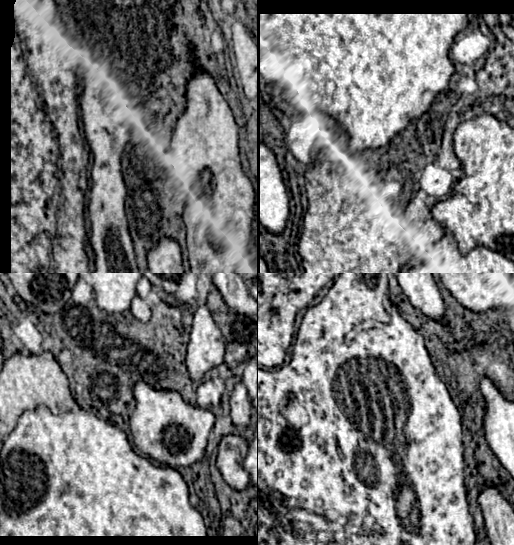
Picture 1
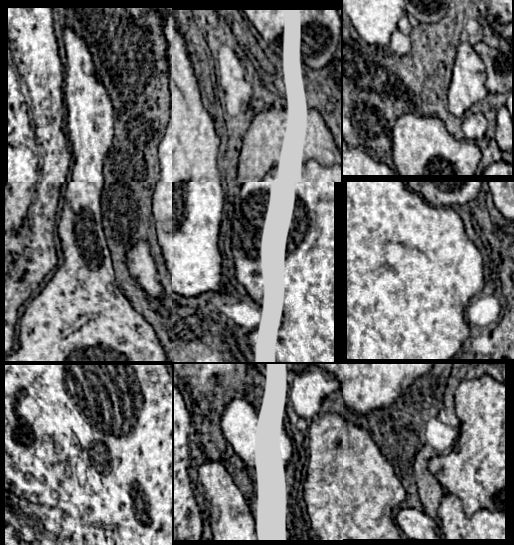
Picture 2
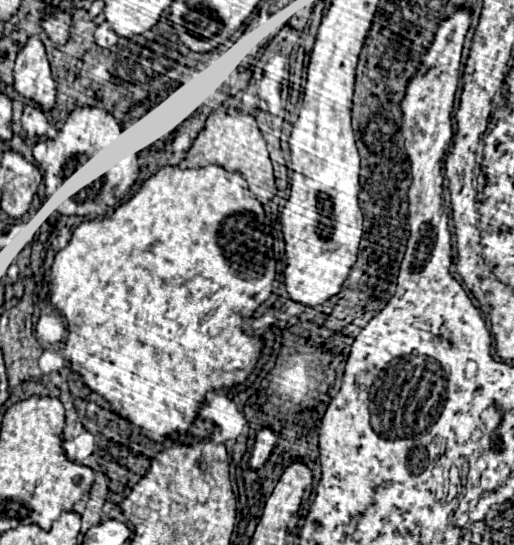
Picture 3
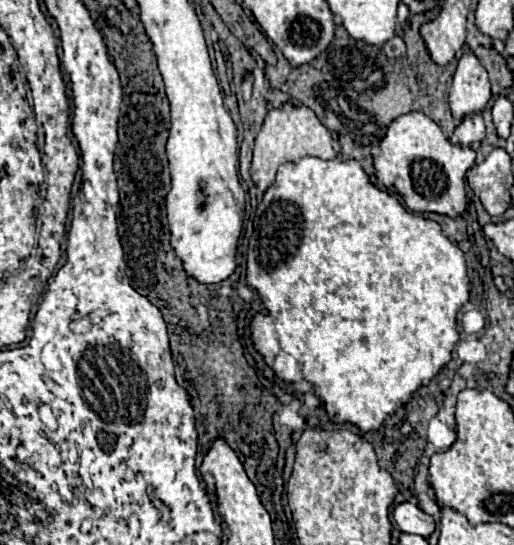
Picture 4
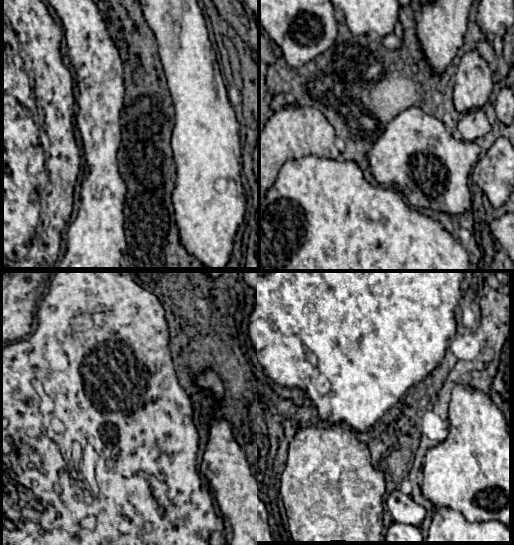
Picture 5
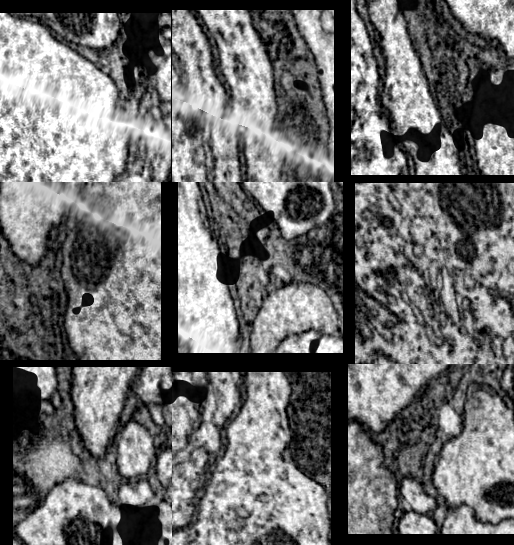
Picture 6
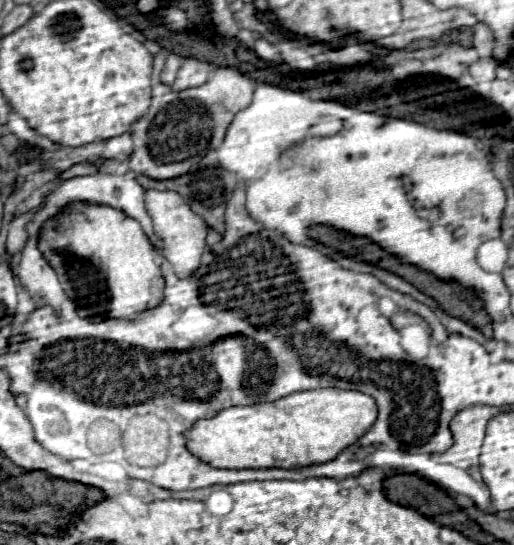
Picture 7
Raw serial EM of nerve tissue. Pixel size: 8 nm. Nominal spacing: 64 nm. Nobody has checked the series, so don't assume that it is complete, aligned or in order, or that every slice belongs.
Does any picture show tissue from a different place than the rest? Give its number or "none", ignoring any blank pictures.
7

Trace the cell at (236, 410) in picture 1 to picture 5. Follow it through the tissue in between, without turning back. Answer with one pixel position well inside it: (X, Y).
(506, 103)

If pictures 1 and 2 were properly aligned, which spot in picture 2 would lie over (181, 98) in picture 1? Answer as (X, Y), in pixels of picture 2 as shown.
(171, 110)

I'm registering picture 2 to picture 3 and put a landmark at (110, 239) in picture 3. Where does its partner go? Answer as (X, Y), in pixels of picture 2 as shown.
(423, 228)

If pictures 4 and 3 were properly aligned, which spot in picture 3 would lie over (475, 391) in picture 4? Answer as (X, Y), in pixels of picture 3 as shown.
(45, 400)

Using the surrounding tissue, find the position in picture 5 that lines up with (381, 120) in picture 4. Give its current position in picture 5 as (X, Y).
(384, 116)

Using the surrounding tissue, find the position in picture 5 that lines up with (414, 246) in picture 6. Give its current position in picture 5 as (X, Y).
(57, 424)

